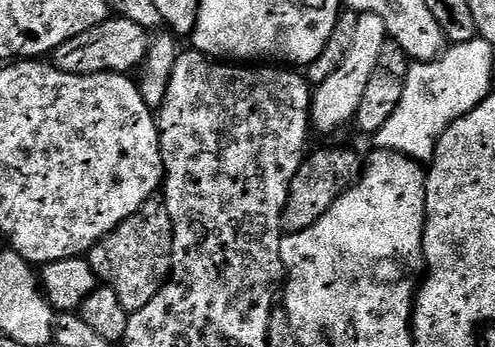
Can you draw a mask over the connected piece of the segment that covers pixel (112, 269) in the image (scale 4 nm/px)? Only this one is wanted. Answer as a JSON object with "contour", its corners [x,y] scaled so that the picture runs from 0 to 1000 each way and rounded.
{"contour":[[[307,573],[275,608],[234,666],[226,666],[202,700],[184,712],[178,749],[200,813],[234,839],[242,873],[251,873],[261,905],[283,896],[335,818],[343,795],[347,723],[352,720],[352,657],[339,620],[333,576]]]}

